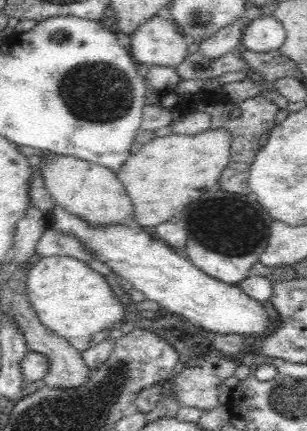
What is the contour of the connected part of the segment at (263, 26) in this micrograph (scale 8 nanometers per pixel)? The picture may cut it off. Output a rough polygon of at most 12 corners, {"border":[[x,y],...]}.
{"border":[[274,16],[251,21],[242,44],[249,51],[272,52],[286,40]]}

